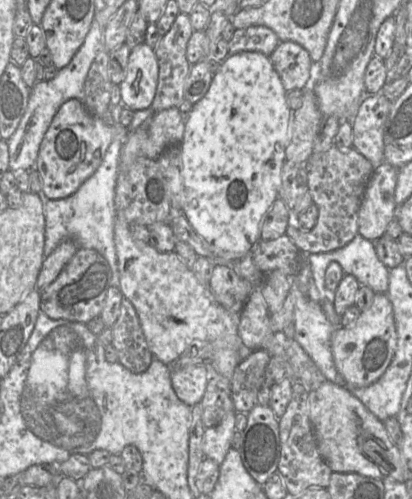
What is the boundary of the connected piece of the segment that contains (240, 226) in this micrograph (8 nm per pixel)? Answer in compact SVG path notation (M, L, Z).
M261 52L229 54L214 74L207 93L197 103L193 104L190 115L185 121L184 136L180 143L184 184L182 213L197 234L208 243L213 255L216 257L213 261L214 264L232 264L247 254L251 254L254 246L260 241L260 224L262 219L279 196L282 167L286 161L286 149L290 143L290 116L292 110L289 108L286 100L287 92L270 57Z

